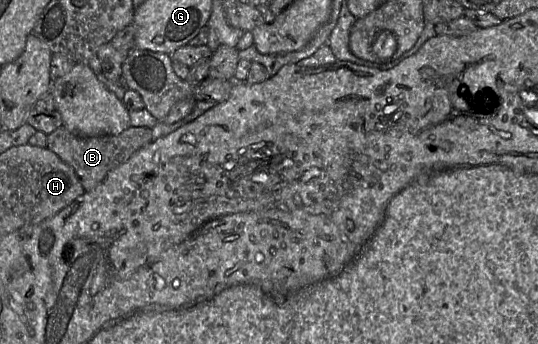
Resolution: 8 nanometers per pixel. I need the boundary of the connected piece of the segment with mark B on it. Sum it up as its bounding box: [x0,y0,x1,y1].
[47,126,152,191]

